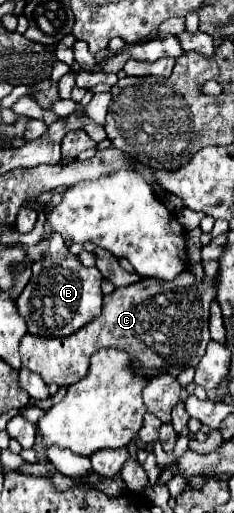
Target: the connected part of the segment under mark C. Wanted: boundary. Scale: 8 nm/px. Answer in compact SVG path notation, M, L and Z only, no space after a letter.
M183 271L173 281L139 279L133 285L119 287L103 299L103 311L89 325L65 339L47 339L25 335L21 341L21 361L27 369L39 373L47 385L73 385L85 377L91 355L101 347L127 351L133 369L145 377L163 373L179 375L185 367L197 367L209 343L209 305L217 295L217 279L197 279Z

